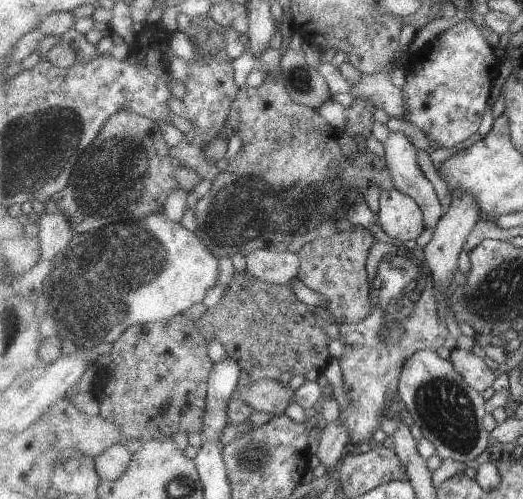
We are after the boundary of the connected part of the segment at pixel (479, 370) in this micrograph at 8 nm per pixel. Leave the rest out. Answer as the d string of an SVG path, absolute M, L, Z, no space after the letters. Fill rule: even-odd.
M456 348L452 351L449 359L457 366L458 372L465 376L468 384L481 393L488 390L490 386L494 386L500 373L500 370L490 369L490 366L486 365L484 356L476 352L467 352Z

